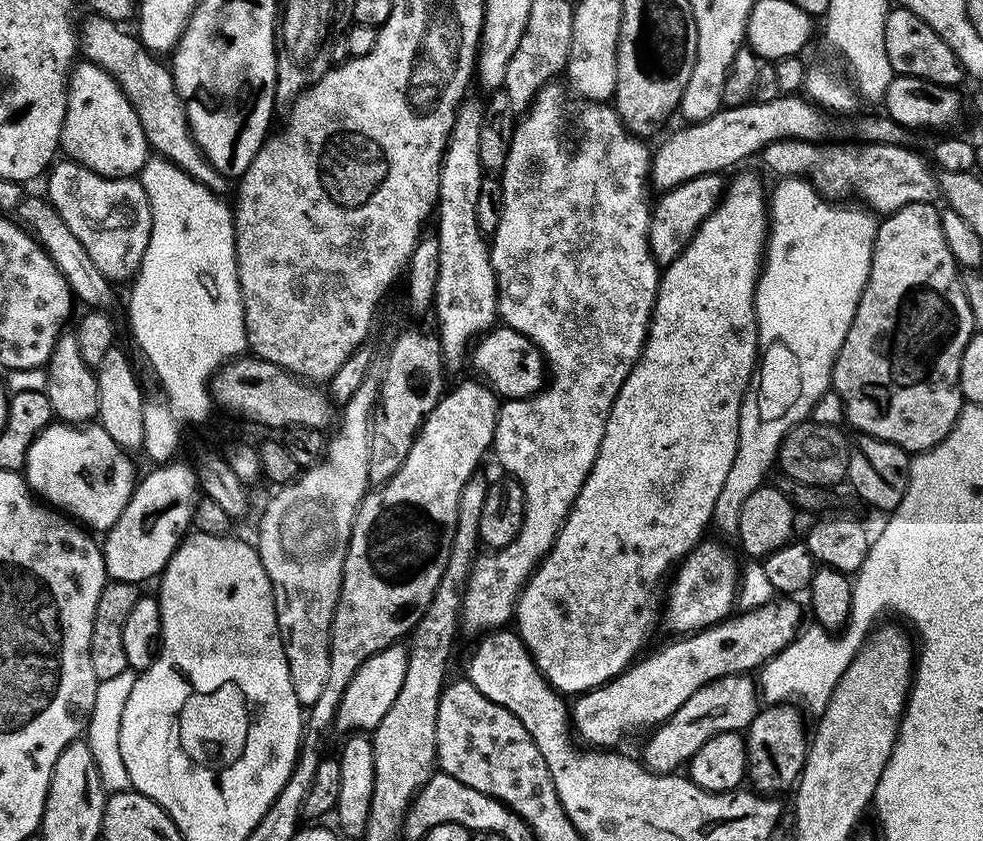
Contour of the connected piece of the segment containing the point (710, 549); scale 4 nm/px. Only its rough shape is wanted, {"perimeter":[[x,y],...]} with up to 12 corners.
{"perimeter":[[701,539],[662,600],[672,634],[719,624],[737,603],[730,549]]}

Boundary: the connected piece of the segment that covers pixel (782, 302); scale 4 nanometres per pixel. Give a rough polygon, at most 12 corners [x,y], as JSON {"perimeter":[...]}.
{"perimeter":[[803,178],[770,192],[739,509],[829,391],[878,220]]}

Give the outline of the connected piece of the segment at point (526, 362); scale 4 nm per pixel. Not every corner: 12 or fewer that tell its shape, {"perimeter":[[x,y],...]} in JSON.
{"perimeter":[[496,326],[470,352],[497,397],[524,400],[546,383],[544,356]]}

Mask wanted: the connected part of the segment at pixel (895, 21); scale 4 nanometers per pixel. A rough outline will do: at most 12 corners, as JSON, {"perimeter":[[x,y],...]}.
{"perimeter":[[918,14],[886,16],[893,73],[959,85],[966,73]]}

